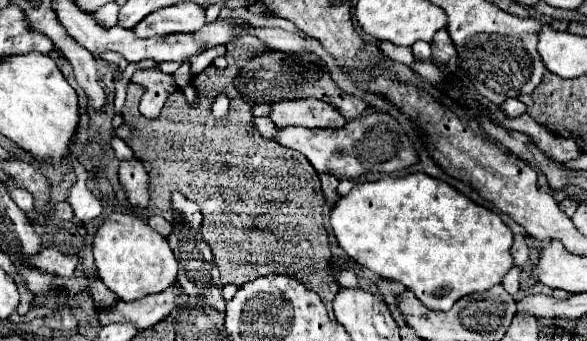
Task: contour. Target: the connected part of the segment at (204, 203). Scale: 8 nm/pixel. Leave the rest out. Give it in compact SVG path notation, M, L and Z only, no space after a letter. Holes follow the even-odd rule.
M228 50L226 70L220 72L216 66L208 66L192 78L192 86L200 98L198 106L180 100L180 90L176 90L168 96L162 114L154 120L140 114L138 104L142 92L138 86L128 84L122 116L130 126L130 138L124 142L132 148L136 160L148 160L152 164L152 170L148 172L150 200L146 210L134 208L126 200L122 188L118 200L124 208L142 216L160 214L168 222L174 222L176 214L170 210L170 194L174 190L182 192L200 206L204 216L202 234L212 248L222 284L242 286L260 276L284 274L318 292L330 316L334 316L332 294L336 292L338 282L330 270L332 252L322 222L326 200L320 190L320 180L302 154L284 148L274 140L266 140L254 130L252 106L238 96L232 84L234 76L230 74L252 56L254 52ZM218 94L230 98L230 108L224 118L212 116L212 102Z

